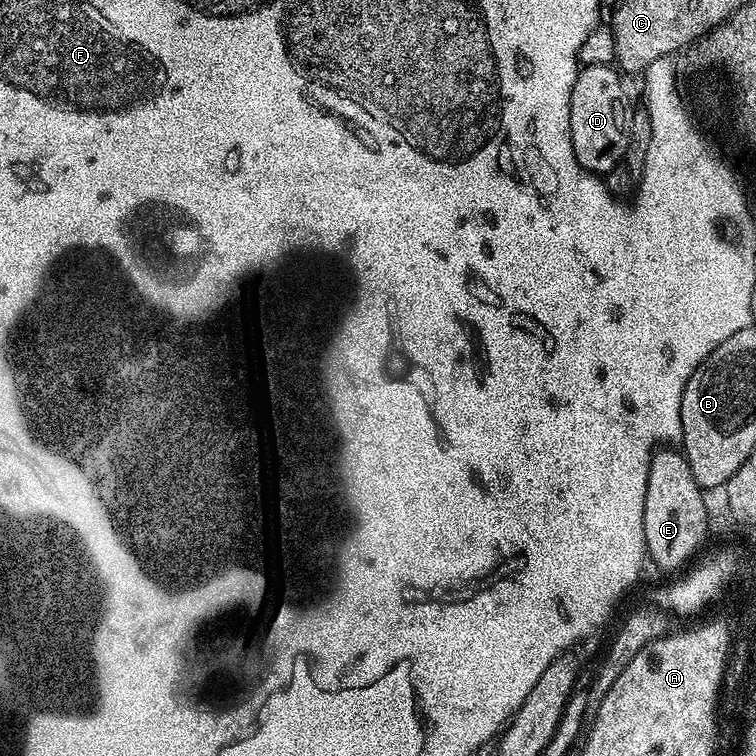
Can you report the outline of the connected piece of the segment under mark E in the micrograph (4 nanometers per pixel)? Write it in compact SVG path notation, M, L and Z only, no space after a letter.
M664 446L652 453L646 478L646 506L642 510L647 559L651 563L653 560L658 567L665 568L668 572L675 568L683 569L708 536L708 504L704 501L705 493L694 478L683 451L676 449L675 452L674 449L672 446Z

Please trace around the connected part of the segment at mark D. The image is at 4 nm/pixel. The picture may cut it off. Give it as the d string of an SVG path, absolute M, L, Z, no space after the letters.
M585 64L577 71L574 90L570 94L570 138L575 148L576 160L580 163L581 168L593 174L612 173L614 166L623 161L624 152L628 148L628 124L626 123L626 116L624 120L624 84L620 79L622 79L621 73L612 64Z

